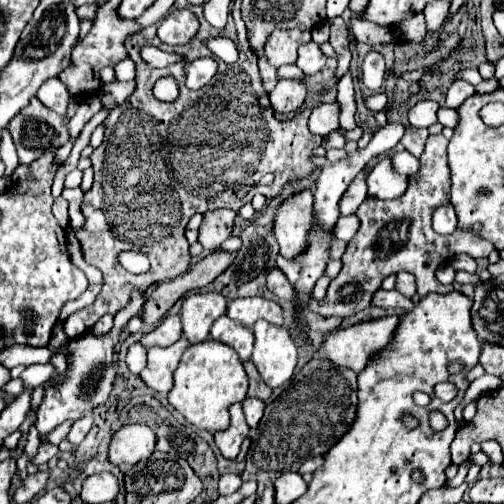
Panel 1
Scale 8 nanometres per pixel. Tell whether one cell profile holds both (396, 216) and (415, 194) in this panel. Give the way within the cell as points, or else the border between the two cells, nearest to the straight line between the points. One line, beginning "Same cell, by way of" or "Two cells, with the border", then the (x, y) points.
Same cell, by way of (409, 196)

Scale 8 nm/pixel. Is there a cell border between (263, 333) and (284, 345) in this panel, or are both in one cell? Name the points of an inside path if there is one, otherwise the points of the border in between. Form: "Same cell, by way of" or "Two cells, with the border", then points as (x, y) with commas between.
Same cell, by way of (270, 345)

